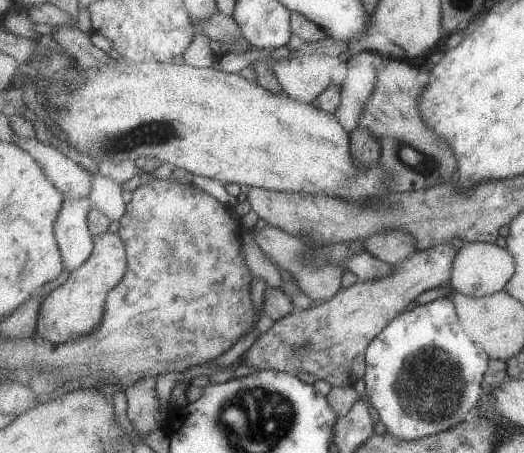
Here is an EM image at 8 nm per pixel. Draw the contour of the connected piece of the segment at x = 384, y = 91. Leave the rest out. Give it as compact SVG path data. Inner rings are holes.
M389 58L388 64L379 70L375 93L360 117L360 127L373 132L382 143L384 150L380 165L387 172L397 175L390 183L393 192L417 191L453 181L459 163L454 147L432 130L420 114L418 99L429 86L429 81L409 62L409 58ZM421 161L439 161L443 163L443 169L423 173L417 167L409 167Z

